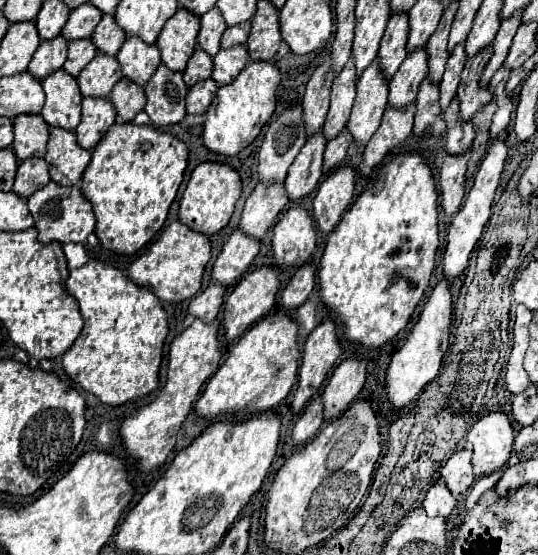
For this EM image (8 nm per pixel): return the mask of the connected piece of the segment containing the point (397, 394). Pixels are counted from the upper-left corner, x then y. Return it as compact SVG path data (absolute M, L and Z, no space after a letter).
M438 282L434 286L432 296L424 304L420 320L412 328L410 336L406 338L404 346L392 356L390 366L386 370L386 400L392 404L394 410L402 410L412 404L422 392L422 388L436 378L442 358L448 350L448 338L452 328L452 294L446 282Z

